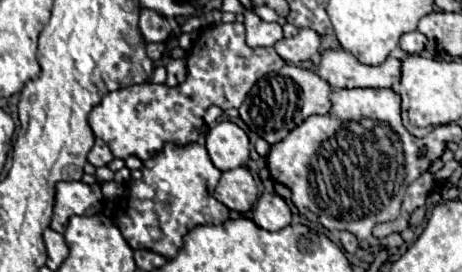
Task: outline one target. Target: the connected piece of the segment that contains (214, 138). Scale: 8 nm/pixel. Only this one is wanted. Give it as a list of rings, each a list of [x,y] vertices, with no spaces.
[[[219,122],[207,134],[207,152],[211,162],[221,170],[233,170],[249,160],[249,138],[233,122]]]

